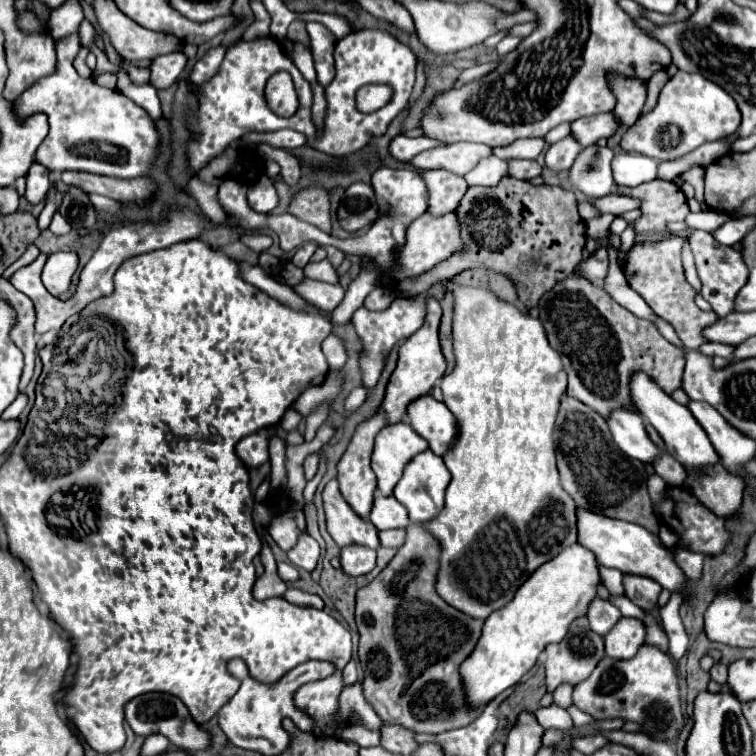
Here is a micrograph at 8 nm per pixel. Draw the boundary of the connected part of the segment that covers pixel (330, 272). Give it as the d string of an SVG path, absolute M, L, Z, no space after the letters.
M328 259L318 261L318 263L308 263L304 267L304 275L308 279L316 279L316 281L328 281L328 283L338 283L338 275L332 267L332 263Z

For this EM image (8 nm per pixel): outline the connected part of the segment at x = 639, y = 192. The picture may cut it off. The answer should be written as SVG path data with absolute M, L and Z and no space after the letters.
M654 179L646 185L628 189L618 187L620 195L632 195L642 199L642 217L636 223L636 233L640 231L668 231L666 223L670 221L684 221L690 213L686 195L682 189L672 181Z

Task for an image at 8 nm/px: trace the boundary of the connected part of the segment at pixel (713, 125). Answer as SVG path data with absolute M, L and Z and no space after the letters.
M678 71L660 91L660 99L658 105L648 113L642 115L622 137L622 149L628 153L640 153L640 155L648 155L660 161L670 161L670 159L678 159L690 151L694 151L696 147L700 147L702 143L708 141L718 141L718 139L726 139L730 135L734 135L734 131L740 127L740 109L736 105L736 101L716 83L708 81L704 75L698 73L684 73Z

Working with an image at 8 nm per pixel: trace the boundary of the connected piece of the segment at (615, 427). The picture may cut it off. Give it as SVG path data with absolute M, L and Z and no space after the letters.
M616 409L606 423L612 431L612 437L616 439L616 445L628 457L634 457L646 465L654 465L662 457L662 449L650 441L644 429L644 421L638 413L628 409Z

